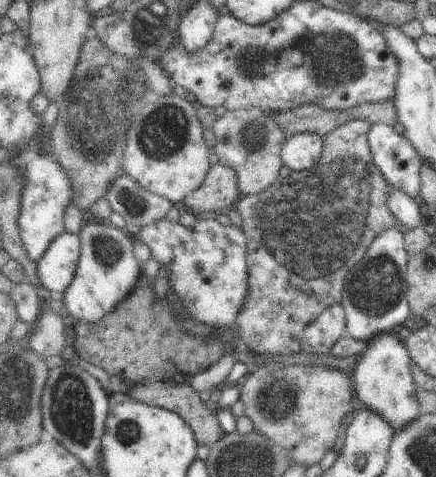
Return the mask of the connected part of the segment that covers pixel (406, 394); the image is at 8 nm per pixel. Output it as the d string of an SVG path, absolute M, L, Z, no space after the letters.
M385 331L383 334L375 335L375 338L367 342L367 345L371 347L363 349L357 369L352 375L355 379L359 405L367 405L371 411L377 411L379 415L387 419L387 423L395 431L407 427L409 423L414 423L420 415L413 373L415 361L406 342L407 339L403 339L399 331Z

